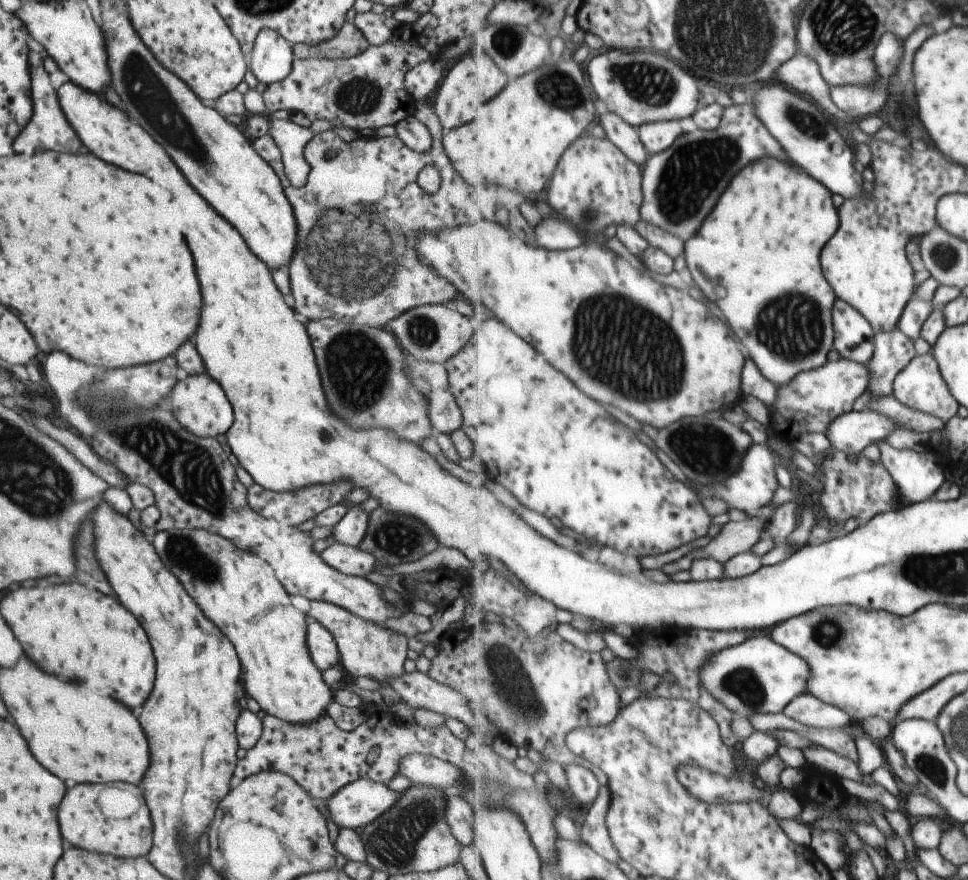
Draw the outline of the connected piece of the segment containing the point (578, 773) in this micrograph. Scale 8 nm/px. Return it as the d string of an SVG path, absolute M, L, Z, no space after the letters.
M581 764L567 766L565 771L568 777L568 790L573 798L577 798L578 806L593 804L599 797L602 786L597 776Z

